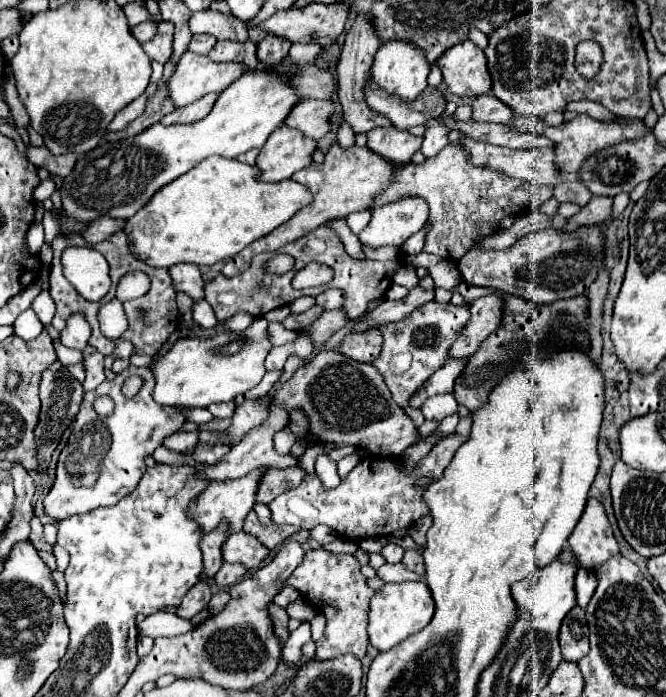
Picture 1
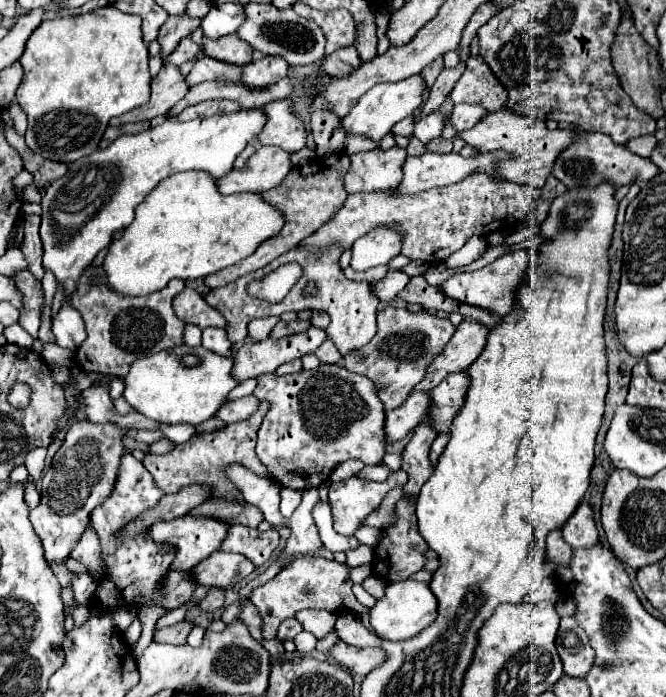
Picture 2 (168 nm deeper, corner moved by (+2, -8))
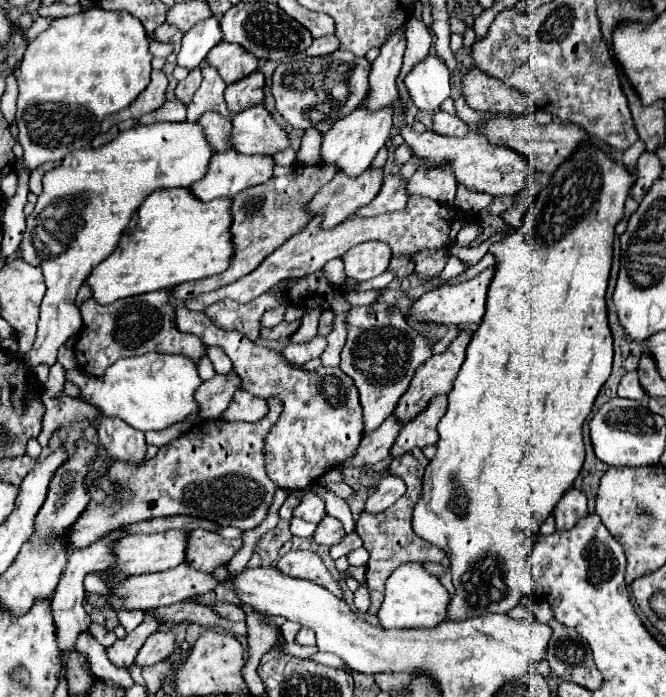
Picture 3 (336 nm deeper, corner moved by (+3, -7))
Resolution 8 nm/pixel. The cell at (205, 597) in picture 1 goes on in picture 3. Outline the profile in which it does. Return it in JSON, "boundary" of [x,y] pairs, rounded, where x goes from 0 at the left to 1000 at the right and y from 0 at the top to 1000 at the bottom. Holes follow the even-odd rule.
{"boundary":[[[231,907],[210,930],[210,935],[204,938],[204,947],[201,953],[210,956],[210,958],[219,958],[219,956],[228,956],[252,941],[258,941],[258,935],[264,933],[264,924],[261,924],[261,910],[258,907]]]}

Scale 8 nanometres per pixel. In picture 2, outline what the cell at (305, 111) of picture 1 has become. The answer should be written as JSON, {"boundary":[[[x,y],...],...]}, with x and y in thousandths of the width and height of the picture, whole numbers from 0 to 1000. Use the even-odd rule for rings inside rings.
{"boundary":[[[410,145],[395,156],[401,162],[401,179],[386,197],[392,208],[419,208],[434,220],[443,220],[461,208],[461,185],[455,171],[440,159],[437,145]]]}

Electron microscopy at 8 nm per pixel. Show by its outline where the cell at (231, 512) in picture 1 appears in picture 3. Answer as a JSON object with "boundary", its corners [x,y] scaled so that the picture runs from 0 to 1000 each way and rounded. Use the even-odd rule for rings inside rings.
{"boundary":[[[255,760],[246,766],[192,766],[168,783],[168,795],[174,798],[174,821],[186,826],[201,824],[222,824],[222,821],[246,821],[255,815],[264,815],[276,806],[276,786],[279,786],[282,766],[276,760]]]}

